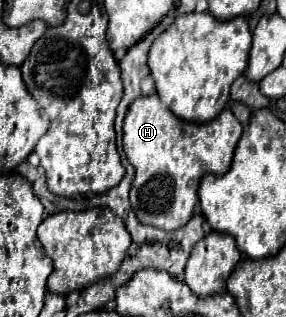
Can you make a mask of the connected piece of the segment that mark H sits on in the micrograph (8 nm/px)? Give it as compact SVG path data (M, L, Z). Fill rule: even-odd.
M158 95L136 99L124 119L124 151L128 161L136 169L136 177L130 187L130 203L140 223L152 225L164 231L174 231L184 227L192 217L194 205L198 203L196 193L198 193L200 179L206 173L224 175L230 169L240 135L242 135L242 123L236 119L236 115L228 107L214 121L186 123L178 119L176 115L172 115L172 111L168 111L168 107L158 99Z

